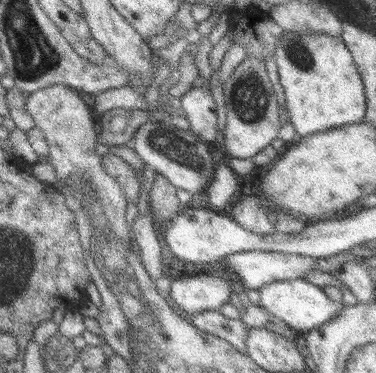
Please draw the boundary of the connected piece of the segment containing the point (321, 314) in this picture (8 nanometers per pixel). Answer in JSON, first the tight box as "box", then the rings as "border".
{"box":[258,279,343,334],"border":[[[292,279],[288,281],[273,281],[263,285],[258,291],[258,306],[264,309],[266,313],[271,314],[274,318],[278,318],[279,325],[289,325],[292,329],[298,331],[299,334],[310,331],[336,318],[342,312],[343,305],[332,303],[324,293],[322,288],[312,285],[310,282],[300,279]]]}

